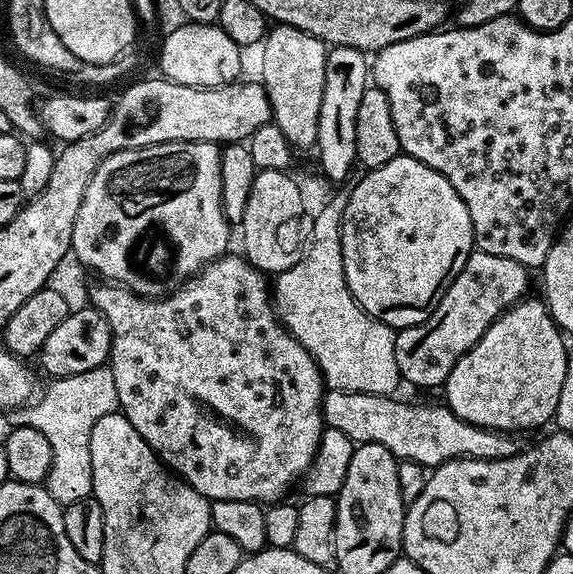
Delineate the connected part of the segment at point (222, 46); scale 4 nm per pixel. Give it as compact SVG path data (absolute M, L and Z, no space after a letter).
M182 23L164 38L159 48L159 68L163 71L160 73L175 84L194 88L216 88L236 83L240 79L244 56L239 44L233 42L218 23Z

